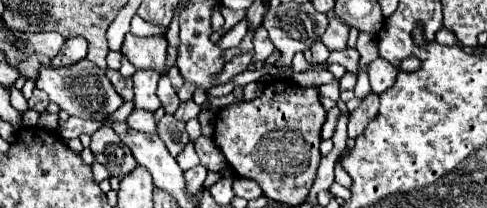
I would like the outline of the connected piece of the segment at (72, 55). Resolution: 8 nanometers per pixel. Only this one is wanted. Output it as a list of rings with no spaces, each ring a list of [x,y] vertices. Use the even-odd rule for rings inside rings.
[[[70,37],[64,41],[64,47],[60,49],[60,53],[56,57],[52,57],[50,65],[52,67],[64,67],[70,63],[76,63],[80,59],[84,59],[88,53],[88,43],[84,37]]]

